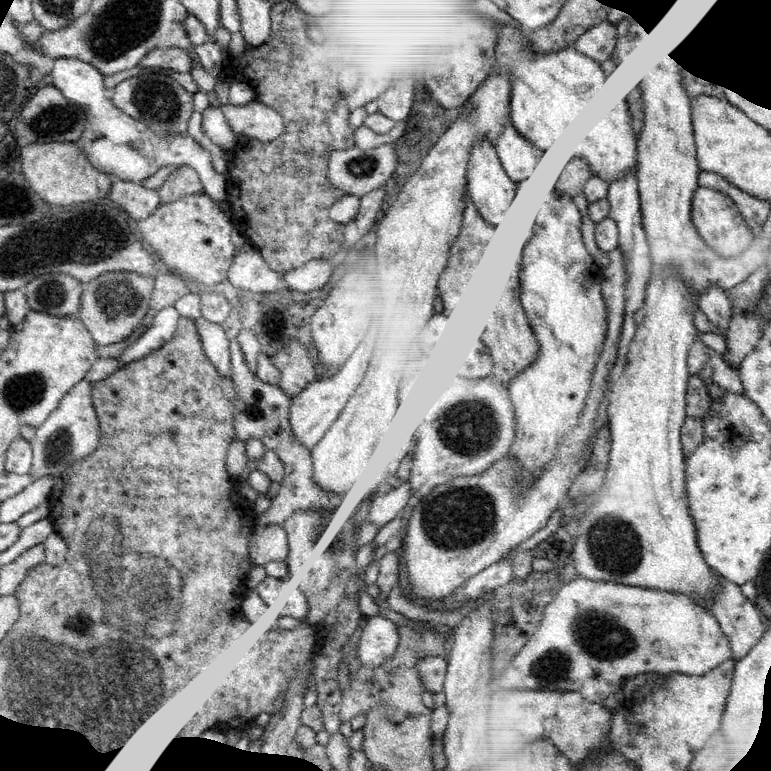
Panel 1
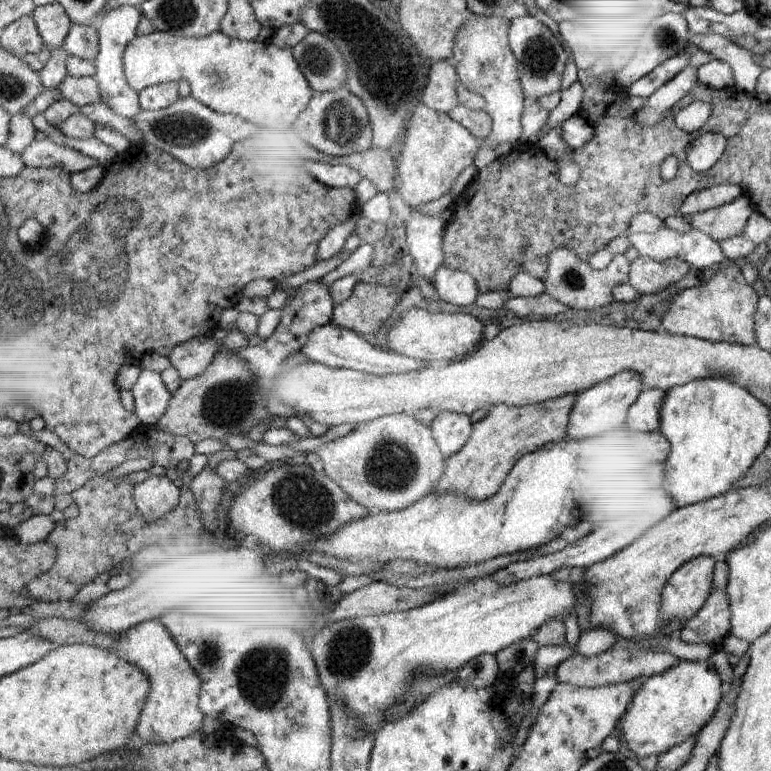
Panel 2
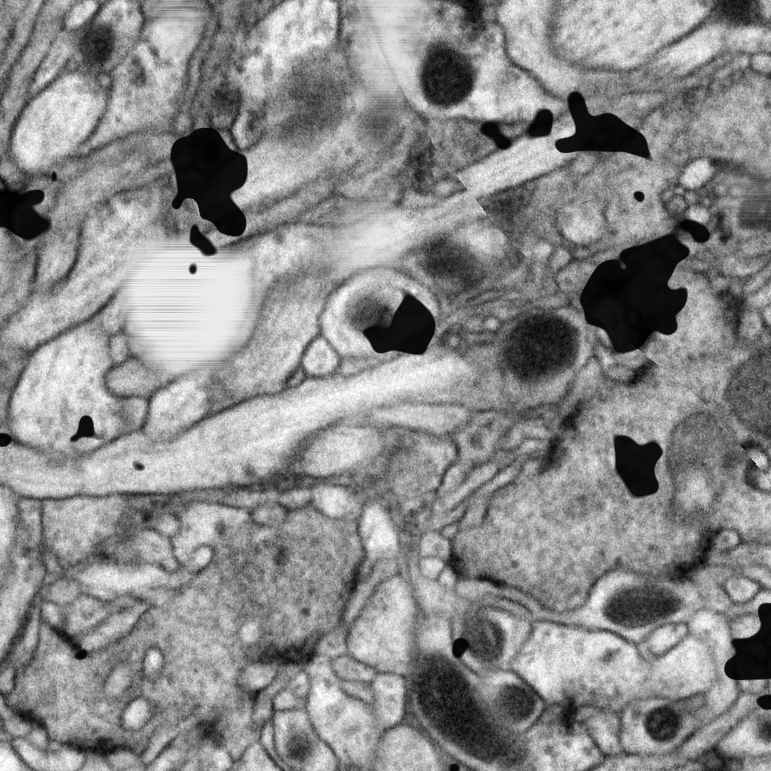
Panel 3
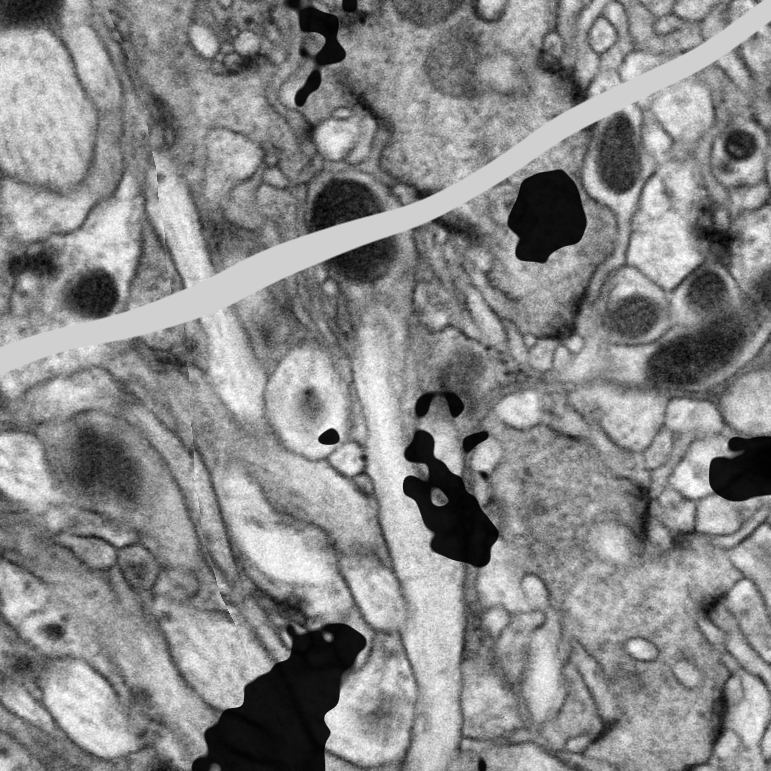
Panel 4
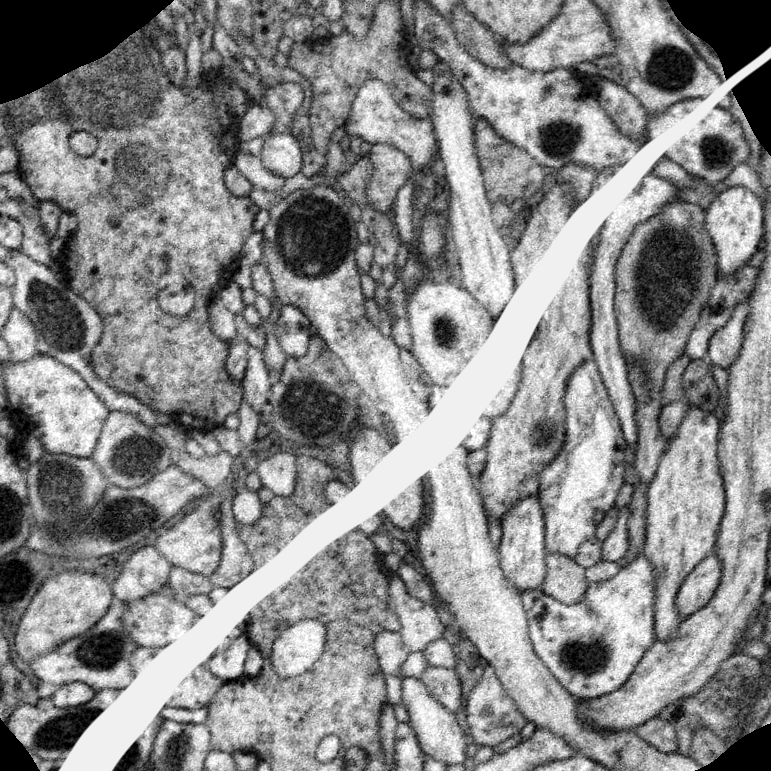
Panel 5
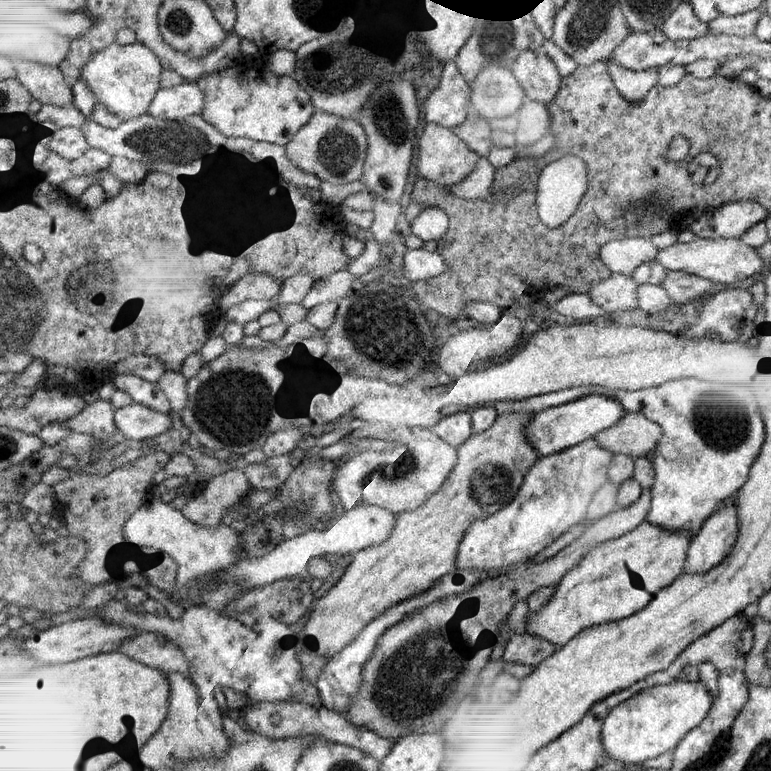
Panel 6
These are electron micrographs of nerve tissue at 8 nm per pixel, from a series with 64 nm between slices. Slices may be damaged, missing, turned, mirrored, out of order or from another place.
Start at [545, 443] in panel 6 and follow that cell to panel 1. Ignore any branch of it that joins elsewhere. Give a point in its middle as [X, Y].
[490, 189]

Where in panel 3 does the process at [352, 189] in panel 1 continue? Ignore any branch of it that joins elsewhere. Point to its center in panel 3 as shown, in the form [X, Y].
[209, 524]

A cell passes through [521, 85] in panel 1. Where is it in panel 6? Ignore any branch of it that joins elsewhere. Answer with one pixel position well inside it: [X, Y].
[711, 432]

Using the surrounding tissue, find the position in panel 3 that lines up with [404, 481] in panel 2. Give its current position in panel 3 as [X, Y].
[356, 302]

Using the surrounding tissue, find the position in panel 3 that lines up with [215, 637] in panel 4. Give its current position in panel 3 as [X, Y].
[149, 233]

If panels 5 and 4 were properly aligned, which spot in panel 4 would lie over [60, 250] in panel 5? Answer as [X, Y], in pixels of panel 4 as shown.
[567, 80]

